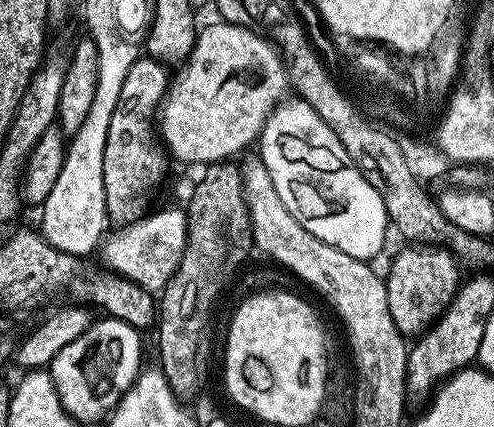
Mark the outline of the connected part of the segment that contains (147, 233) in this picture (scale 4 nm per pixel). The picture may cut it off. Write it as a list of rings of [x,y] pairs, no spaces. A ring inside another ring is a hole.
[[[183,208],[164,209],[142,216],[136,222],[115,230],[105,238],[100,252],[103,264],[151,293],[161,292],[174,276],[187,243],[187,217]]]

